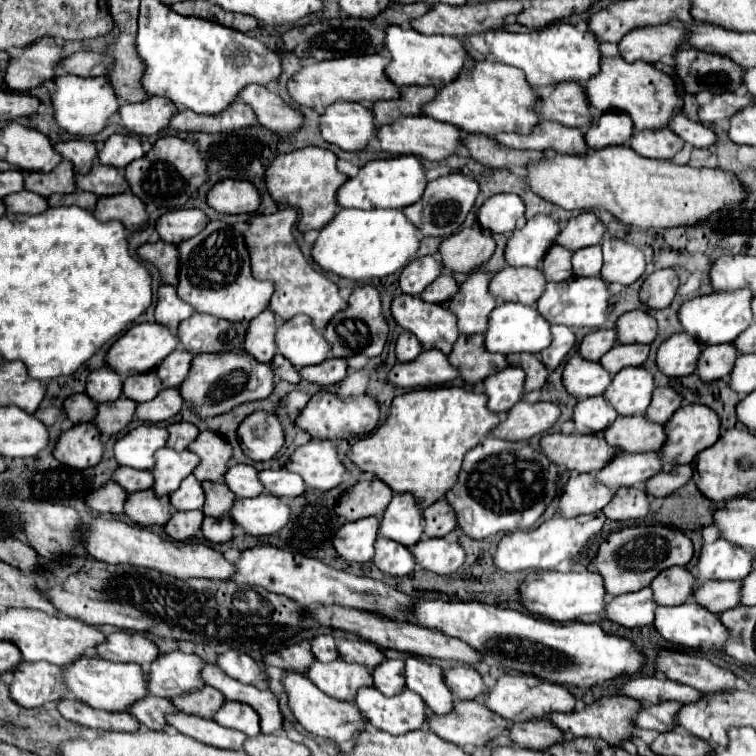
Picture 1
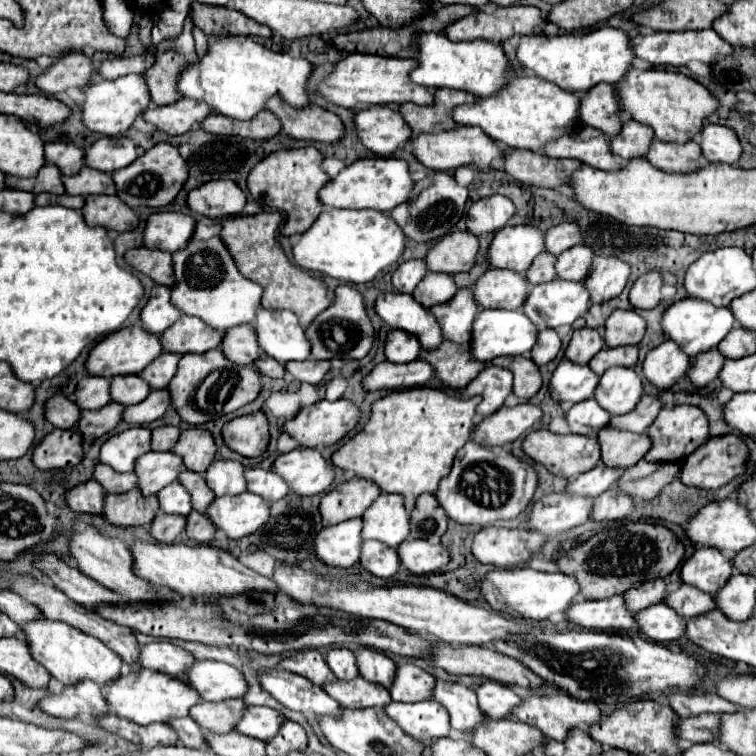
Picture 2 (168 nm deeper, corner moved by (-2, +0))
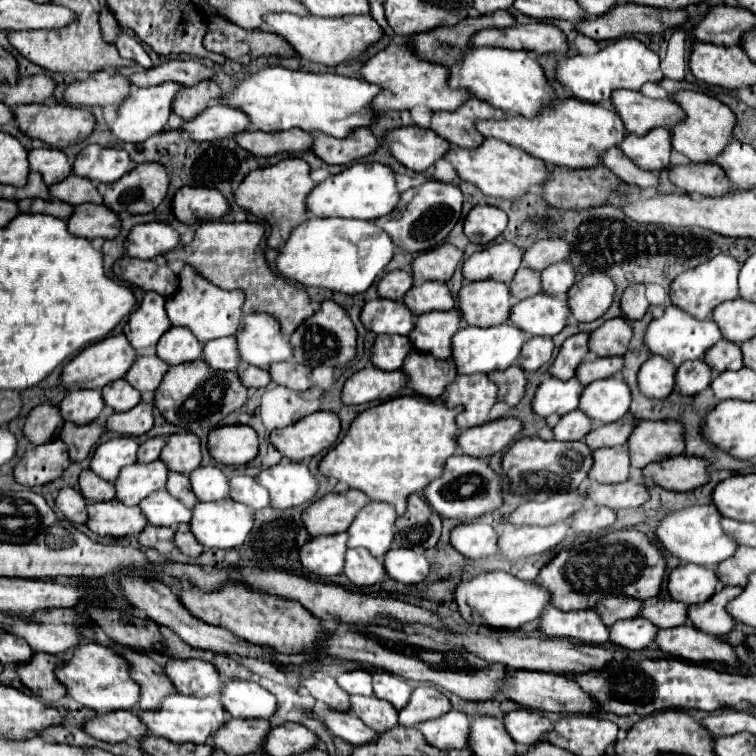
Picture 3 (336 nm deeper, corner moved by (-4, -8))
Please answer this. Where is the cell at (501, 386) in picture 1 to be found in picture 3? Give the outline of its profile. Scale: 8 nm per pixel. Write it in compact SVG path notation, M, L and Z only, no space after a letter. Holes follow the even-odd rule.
M486 374L458 376L450 388L446 388L444 404L448 408L464 406L464 410L456 416L456 424L460 430L480 426L486 422L490 408L496 404L498 388L488 380Z

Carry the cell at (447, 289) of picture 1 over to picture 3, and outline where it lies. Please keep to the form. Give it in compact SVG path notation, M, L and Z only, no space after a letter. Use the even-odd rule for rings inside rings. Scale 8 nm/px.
M422 282L414 284L410 292L406 292L404 304L412 314L420 316L432 310L452 310L454 298L444 282Z

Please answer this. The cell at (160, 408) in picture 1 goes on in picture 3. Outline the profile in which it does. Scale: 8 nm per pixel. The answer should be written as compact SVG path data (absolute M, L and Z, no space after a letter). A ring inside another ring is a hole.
M140 402L138 406L130 408L130 412L114 412L112 416L108 416L104 428L128 436L146 434L154 424L152 410L154 410L152 402Z

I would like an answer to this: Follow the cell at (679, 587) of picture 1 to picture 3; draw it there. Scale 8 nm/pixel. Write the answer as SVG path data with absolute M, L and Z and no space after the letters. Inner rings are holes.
M604 596L598 600L598 608L594 608L606 626L612 626L616 620L636 618L642 608L640 600L628 598L628 596Z

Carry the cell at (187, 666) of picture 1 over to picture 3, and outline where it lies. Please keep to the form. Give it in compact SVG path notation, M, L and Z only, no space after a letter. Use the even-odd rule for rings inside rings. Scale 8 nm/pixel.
M226 680L220 700L226 712L234 718L264 718L268 720L276 712L276 698L256 682Z

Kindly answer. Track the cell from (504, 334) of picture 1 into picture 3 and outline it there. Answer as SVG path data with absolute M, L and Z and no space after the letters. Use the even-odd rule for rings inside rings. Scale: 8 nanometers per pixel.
M508 322L492 328L466 326L458 330L458 336L454 336L452 360L454 364L458 364L458 374L476 374L476 372L490 374L494 370L504 370L510 364L514 364L520 356L524 342L526 342L526 334Z

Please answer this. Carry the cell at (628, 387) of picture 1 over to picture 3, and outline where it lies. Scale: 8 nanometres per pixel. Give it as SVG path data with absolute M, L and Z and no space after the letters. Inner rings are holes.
M620 376L588 384L578 404L578 410L586 412L586 416L590 416L594 424L616 422L628 412L628 408L630 408L630 390Z

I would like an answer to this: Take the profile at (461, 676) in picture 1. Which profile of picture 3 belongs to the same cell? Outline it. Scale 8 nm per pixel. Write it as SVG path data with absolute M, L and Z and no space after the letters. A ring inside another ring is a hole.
M522 708L522 710L504 714L504 726L516 744L530 746L530 744L536 744L538 740L544 740L546 732L554 728L554 722L538 710Z

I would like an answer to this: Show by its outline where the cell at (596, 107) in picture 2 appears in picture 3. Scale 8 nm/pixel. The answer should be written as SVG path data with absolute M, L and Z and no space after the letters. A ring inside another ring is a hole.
M616 90L612 96L616 112L622 116L626 132L644 136L652 128L664 126L674 128L678 120L682 120L682 108L674 104L674 100L652 100L646 98L642 92L632 90Z

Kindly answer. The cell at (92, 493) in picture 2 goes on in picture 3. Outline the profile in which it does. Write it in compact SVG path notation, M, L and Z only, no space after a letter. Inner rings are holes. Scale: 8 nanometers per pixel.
M62 488L56 496L56 508L74 524L84 524L88 520L86 500L74 488Z

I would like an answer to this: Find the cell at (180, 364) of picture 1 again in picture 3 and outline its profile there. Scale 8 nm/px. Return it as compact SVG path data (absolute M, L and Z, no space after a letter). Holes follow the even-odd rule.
M138 356L138 360L134 360L134 364L130 366L130 372L126 372L124 378L128 384L138 388L142 394L146 394L158 388L166 370L168 370L168 364L158 360L158 356Z

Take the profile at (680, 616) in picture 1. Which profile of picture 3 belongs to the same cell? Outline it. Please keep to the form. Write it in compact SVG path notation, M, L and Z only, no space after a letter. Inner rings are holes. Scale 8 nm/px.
M640 616L610 626L610 642L628 650L644 650L656 636L656 626Z

